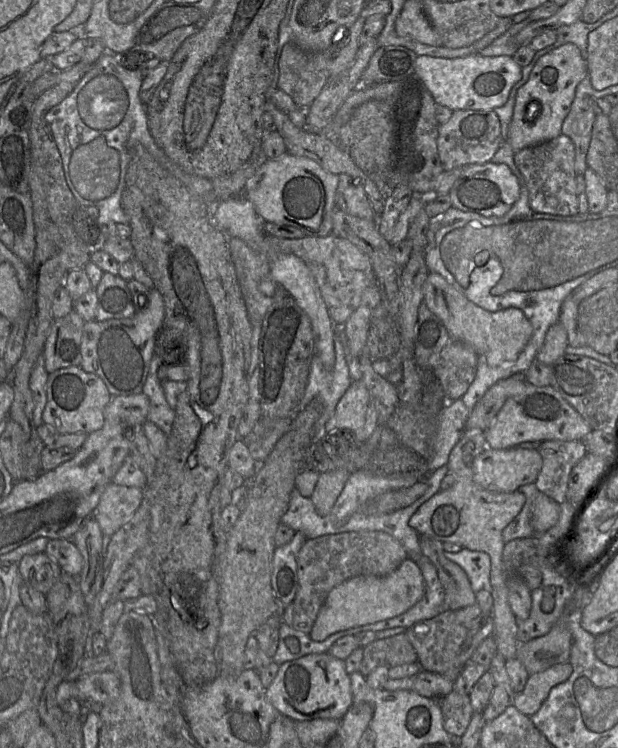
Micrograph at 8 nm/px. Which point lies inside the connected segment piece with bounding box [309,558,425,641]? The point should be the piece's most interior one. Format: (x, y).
(361, 600)

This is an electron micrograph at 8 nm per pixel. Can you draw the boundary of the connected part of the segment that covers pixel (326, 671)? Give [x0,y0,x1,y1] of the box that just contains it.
[266,653,353,721]

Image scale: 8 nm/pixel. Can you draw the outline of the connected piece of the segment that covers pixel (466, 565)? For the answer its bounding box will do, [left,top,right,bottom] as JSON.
[445,548,491,593]

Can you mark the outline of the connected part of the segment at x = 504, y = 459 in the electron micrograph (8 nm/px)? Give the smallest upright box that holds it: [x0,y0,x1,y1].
[473,448,542,493]

